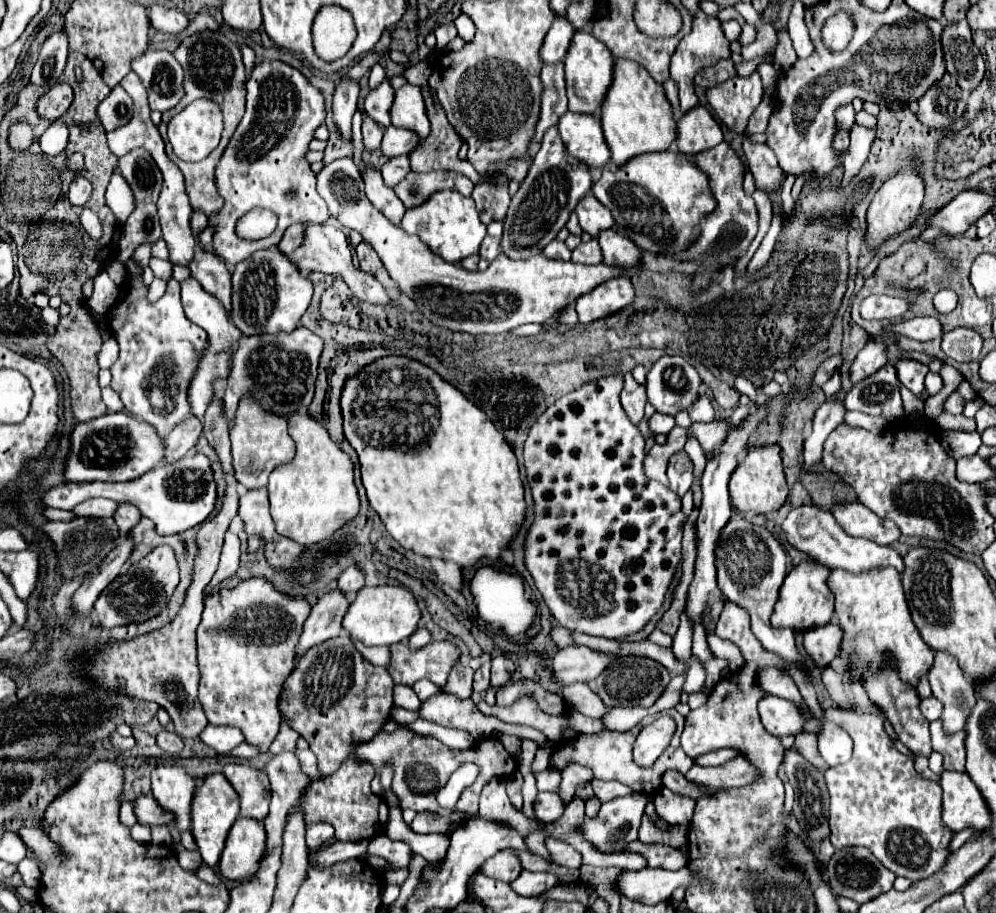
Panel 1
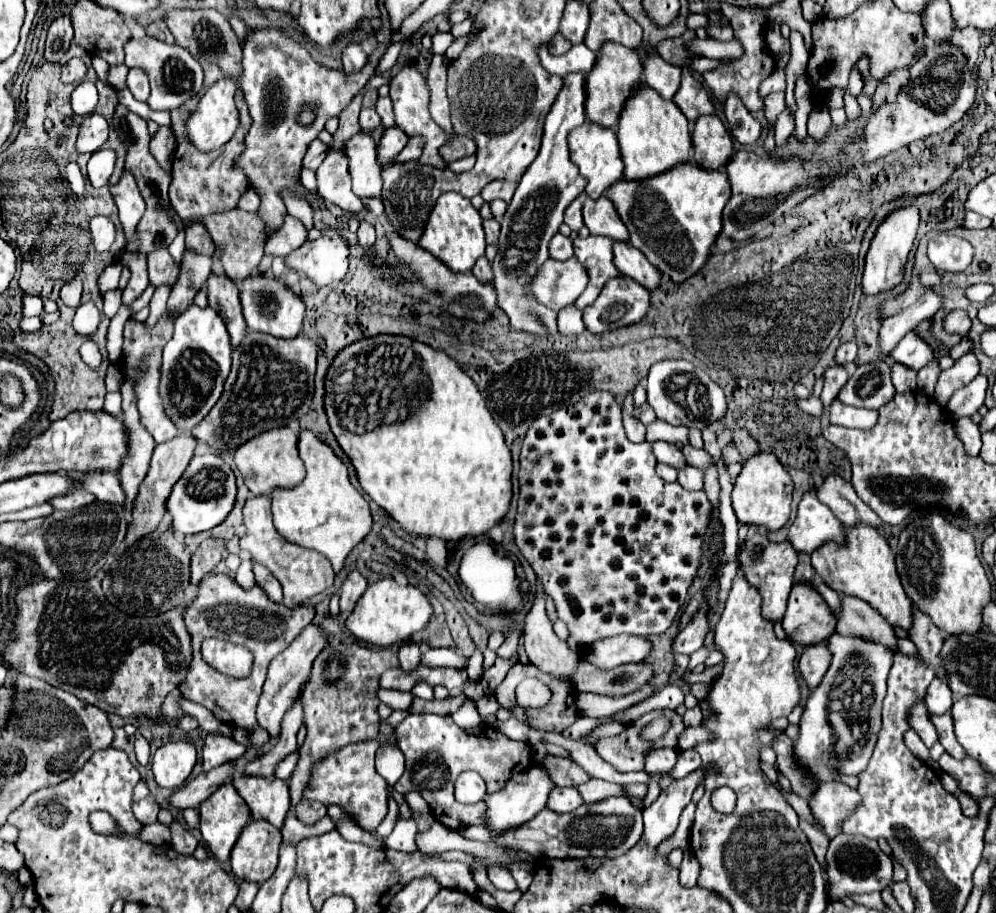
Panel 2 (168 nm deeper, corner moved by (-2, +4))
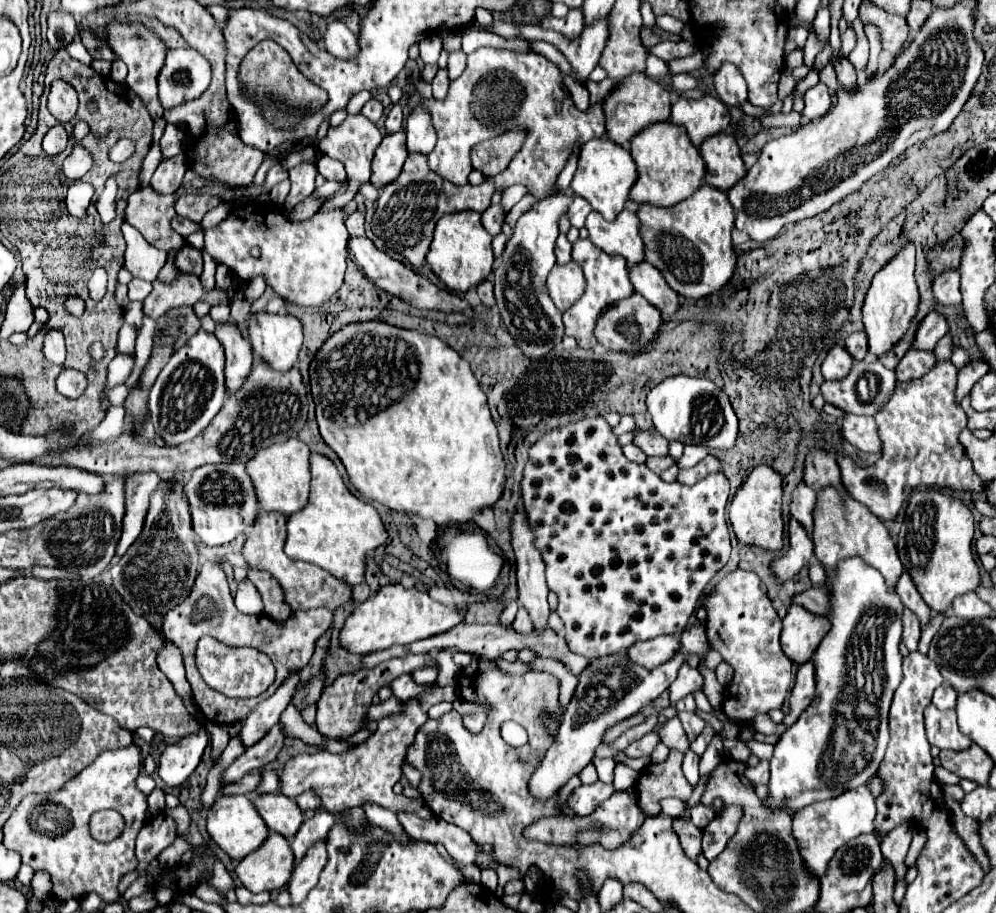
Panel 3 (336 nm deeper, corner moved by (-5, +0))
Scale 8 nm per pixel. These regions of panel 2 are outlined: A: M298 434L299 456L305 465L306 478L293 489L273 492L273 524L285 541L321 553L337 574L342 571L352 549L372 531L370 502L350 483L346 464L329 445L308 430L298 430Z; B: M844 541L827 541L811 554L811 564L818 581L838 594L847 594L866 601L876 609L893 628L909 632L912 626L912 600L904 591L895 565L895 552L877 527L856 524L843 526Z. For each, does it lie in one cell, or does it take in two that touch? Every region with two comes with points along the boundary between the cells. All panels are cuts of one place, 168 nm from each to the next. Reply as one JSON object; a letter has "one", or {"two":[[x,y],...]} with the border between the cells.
{"A":"one","B":"one"}

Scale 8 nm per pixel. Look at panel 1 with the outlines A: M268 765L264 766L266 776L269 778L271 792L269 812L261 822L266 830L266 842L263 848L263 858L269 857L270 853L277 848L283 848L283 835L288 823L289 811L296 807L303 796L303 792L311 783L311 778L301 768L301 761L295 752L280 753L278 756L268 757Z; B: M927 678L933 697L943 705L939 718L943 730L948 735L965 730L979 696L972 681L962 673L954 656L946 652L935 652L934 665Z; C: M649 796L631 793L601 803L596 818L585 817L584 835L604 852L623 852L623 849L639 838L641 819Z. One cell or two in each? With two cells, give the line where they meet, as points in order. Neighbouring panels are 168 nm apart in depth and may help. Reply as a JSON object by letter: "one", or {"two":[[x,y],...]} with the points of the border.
{"A":"one","B":"one","C":"one"}

